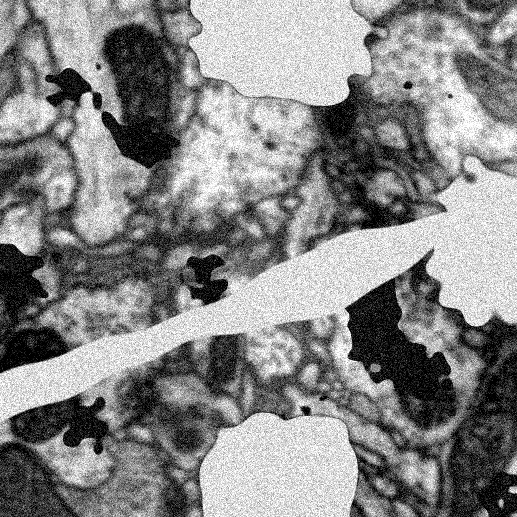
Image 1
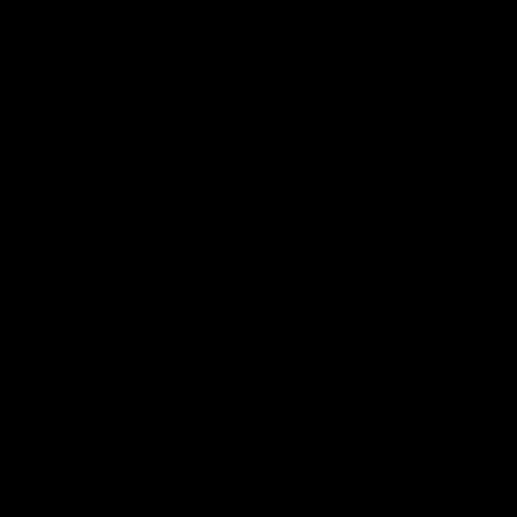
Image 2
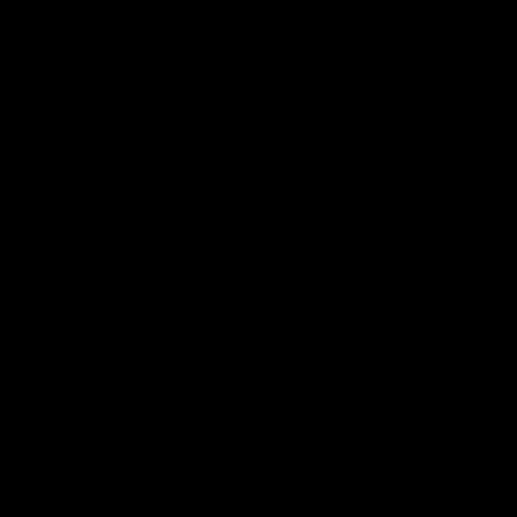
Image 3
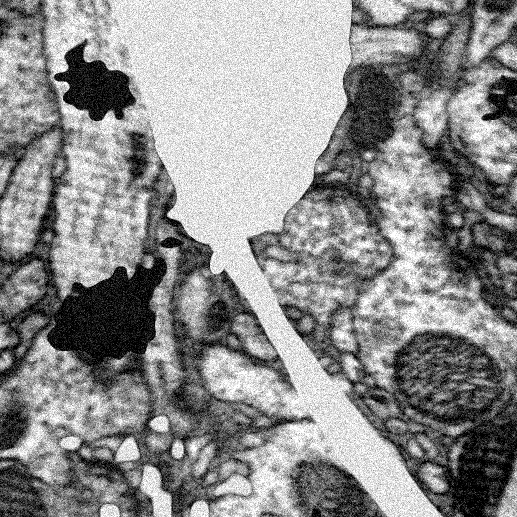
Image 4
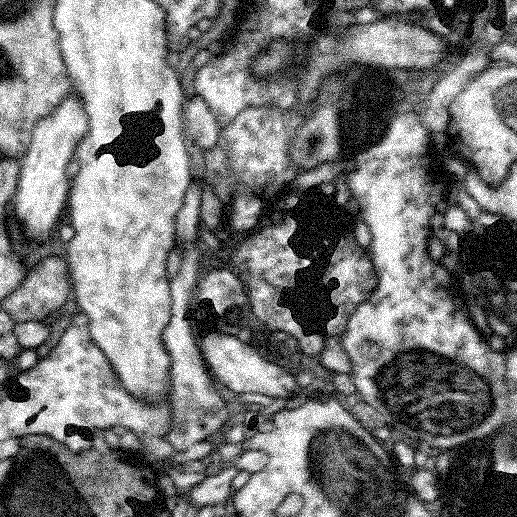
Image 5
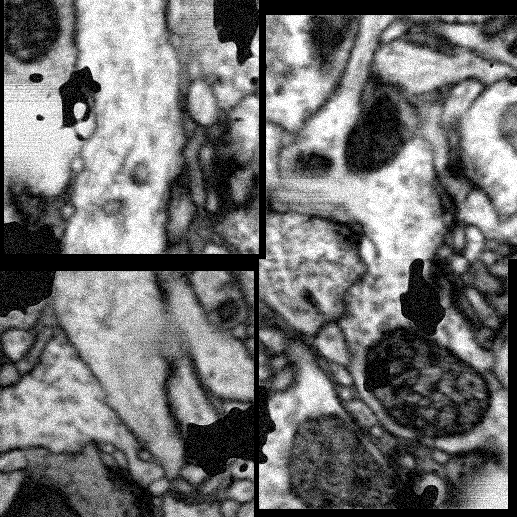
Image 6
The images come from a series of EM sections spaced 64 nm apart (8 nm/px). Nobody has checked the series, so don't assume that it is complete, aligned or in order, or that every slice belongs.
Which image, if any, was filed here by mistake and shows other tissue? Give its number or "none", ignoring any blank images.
none

